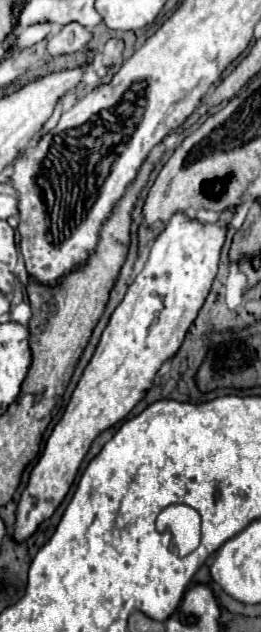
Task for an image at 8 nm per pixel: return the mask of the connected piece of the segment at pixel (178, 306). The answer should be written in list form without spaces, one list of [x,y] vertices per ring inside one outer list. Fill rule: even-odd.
[[[238,207],[222,211],[214,223],[202,223],[188,217],[184,211],[176,211],[164,231],[156,237],[144,269],[114,309],[62,419],[56,423],[42,457],[30,473],[30,481],[16,509],[16,541],[28,539],[44,519],[52,517],[54,509],[66,497],[78,467],[90,449],[90,443],[100,431],[124,419],[132,411],[132,407],[152,387],[162,363],[180,349],[186,331],[194,323],[206,295],[210,293],[212,281],[218,273],[220,251],[236,211]]]

